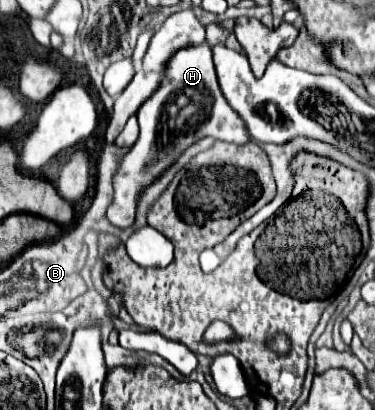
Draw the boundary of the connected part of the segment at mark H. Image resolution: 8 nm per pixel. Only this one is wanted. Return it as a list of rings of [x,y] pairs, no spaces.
[[[204,42],[202,46],[180,48],[178,52],[174,52],[174,56],[170,56],[162,72],[158,90],[154,90],[154,96],[150,96],[150,100],[146,100],[146,104],[138,108],[138,124],[138,140],[122,156],[112,178],[114,200],[106,212],[108,222],[120,230],[134,226],[136,206],[144,188],[154,184],[194,142],[206,136],[236,144],[246,144],[250,140],[244,122],[220,92],[208,42]]]

